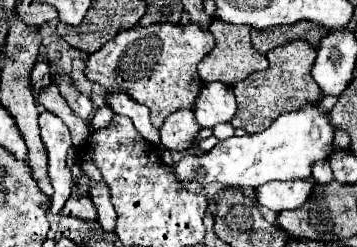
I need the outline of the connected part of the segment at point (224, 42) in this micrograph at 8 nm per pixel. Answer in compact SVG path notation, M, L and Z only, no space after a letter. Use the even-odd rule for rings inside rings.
M213 20L209 30L215 36L215 48L199 64L199 74L203 82L223 82L227 86L233 86L257 70L269 68L267 58L251 46L251 40L249 40L251 26L235 26L235 24L227 24L221 20Z

